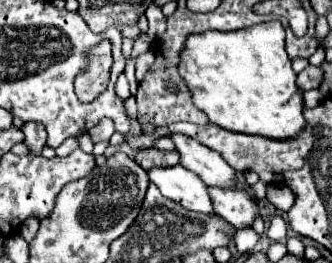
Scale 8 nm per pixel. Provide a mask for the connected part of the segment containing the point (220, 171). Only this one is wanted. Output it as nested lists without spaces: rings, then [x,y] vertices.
[[[171,135],[171,141],[175,143],[179,155],[181,155],[181,165],[193,173],[197,173],[209,187],[221,187],[221,189],[243,189],[247,195],[253,199],[255,193],[251,187],[243,187],[235,171],[219,157],[219,153],[199,145],[199,141],[185,137],[185,135]]]

